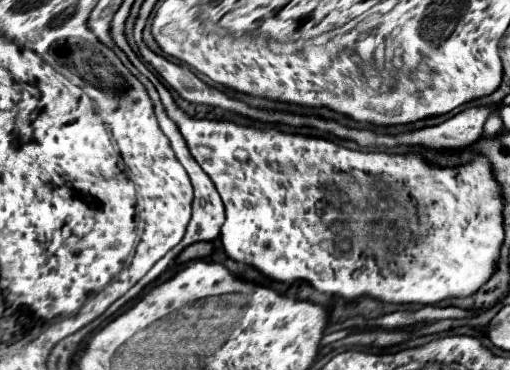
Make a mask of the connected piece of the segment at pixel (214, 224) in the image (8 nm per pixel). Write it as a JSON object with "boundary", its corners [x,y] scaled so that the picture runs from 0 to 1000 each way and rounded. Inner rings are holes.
{"boundary":[[[261,197],[280,230],[284,230],[284,241],[288,241],[288,251],[292,251],[292,262],[296,262],[296,273],[300,273],[300,289],[304,289],[304,311],[308,311],[308,327],[312,327],[312,343],[320,349],[320,359],[327,365],[327,376],[331,376],[331,386],[335,386],[335,403],[339,403],[339,414],[343,414],[343,424],[347,424],[347,435],[363,451],[363,462],[371,468],[371,484],[375,484],[375,495],[378,495],[378,511],[382,511],[382,538],[378,538],[378,586],[375,586],[375,597],[371,597],[371,614],[367,614],[367,630],[363,630],[363,641],[359,641],[359,651],[343,668],[343,673],[335,673],[312,711],[308,711],[308,722],[320,732],[324,727],[324,711],[327,705],[335,705],[339,695],[347,695],[363,668],[371,668],[371,662],[378,662],[378,657],[386,657],[386,651],[422,651],[429,635],[433,635],[433,614],[437,614],[437,603],[441,603],[441,559],[437,559],[437,543],[433,543],[433,532],[429,532],[429,522],[425,522],[425,511],[422,511],[422,500],[418,500],[418,489],[406,478],[406,468],[398,468],[398,457],[386,446],[386,435],[375,424],[375,414],[371,414],[371,403],[367,403],[367,392],[363,392],[363,376],[355,370],[355,359],[351,359],[351,349],[339,338],[339,327],[327,316],[327,305],[324,305],[324,295],[320,295],[320,284],[316,284],[316,268],[312,268],[312,257],[308,257],[308,246],[304,246],[304,235],[276,203],[276,197]]]}

